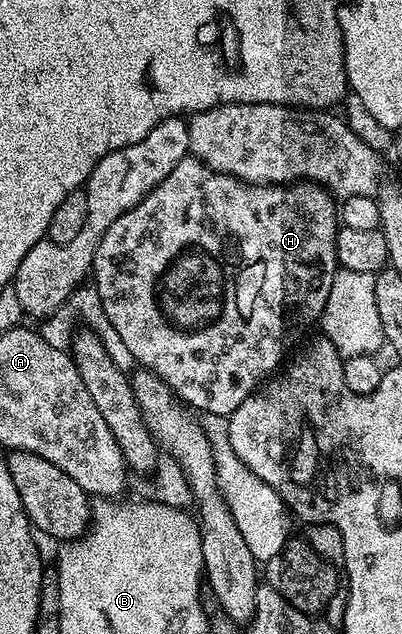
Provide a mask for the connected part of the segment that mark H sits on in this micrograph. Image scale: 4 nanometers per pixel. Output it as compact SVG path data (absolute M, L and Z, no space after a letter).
M189 156L181 160L178 168L174 168L174 172L170 172L170 176L166 176L166 180L155 186L137 206L118 216L118 220L114 220L110 228L106 228L106 236L102 236L92 261L90 278L102 300L102 308L114 332L122 336L122 344L130 348L133 359L137 363L140 362L139 365L143 369L160 377L175 392L177 398L193 411L205 410L208 414L227 416L234 412L234 408L238 408L238 404L242 404L242 400L246 400L246 396L256 391L262 380L267 379L285 361L284 353L312 325L315 327L319 323L320 316L326 308L326 296L330 296L330 284L338 269L337 229L338 202L325 187L303 180L257 186L235 178L232 174L219 174L199 158Z

